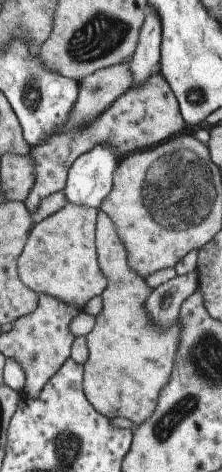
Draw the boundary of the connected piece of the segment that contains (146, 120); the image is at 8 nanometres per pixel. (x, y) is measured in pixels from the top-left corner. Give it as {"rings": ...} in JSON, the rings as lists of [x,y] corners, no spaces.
{"rings":[[[160,72],[152,74],[144,83],[132,85],[117,101],[112,102],[107,110],[82,129],[54,133],[40,145],[31,148],[29,156],[34,164],[35,182],[24,204],[32,214],[44,198],[63,191],[70,166],[82,154],[93,150],[97,145],[113,147],[114,153],[121,158],[137,151],[156,147],[175,135],[180,135],[184,128],[185,122],[179,110],[179,103],[170,86]]]}

